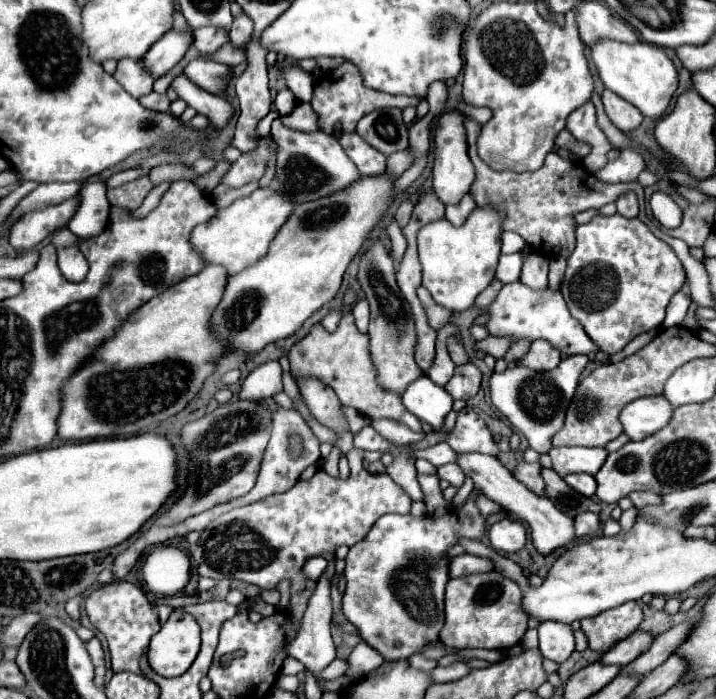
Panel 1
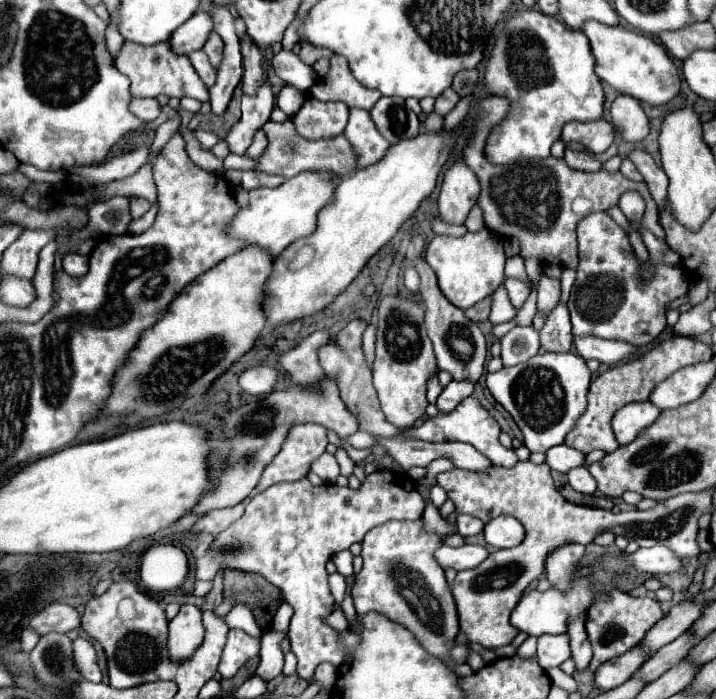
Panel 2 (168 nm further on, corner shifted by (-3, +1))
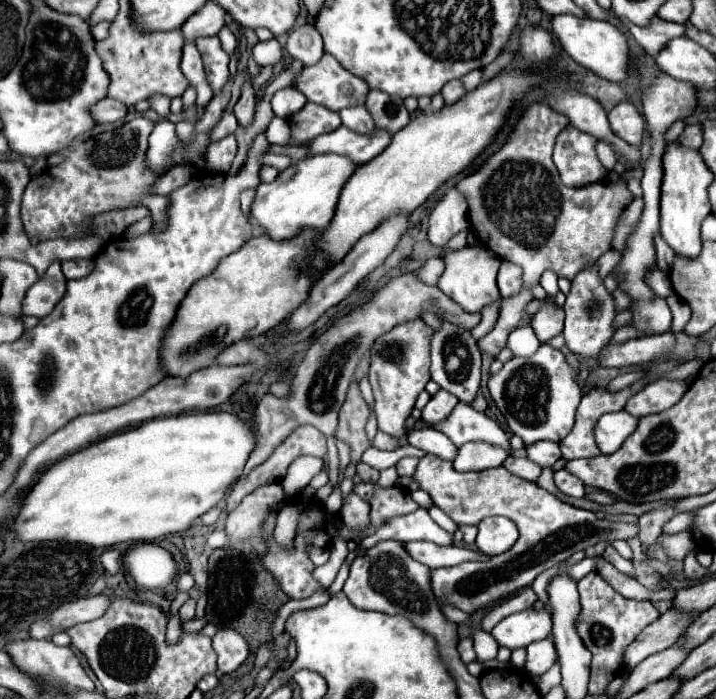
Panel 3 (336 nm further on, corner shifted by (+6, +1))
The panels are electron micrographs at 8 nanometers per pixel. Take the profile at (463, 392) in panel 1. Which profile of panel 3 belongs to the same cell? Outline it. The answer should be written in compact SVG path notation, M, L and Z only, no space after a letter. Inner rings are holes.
M440 389L436 395L432 395L428 405L422 409L422 421L426 421L428 425L436 425L438 421L444 421L452 413L454 405L458 405L458 399L448 391Z

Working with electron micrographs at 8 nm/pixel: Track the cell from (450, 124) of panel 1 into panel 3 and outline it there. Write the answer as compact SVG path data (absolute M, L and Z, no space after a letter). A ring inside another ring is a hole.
M450 189L430 215L428 229L430 243L436 247L444 247L450 237L454 237L458 231L468 229L466 213L468 213L466 199L458 193L458 189Z

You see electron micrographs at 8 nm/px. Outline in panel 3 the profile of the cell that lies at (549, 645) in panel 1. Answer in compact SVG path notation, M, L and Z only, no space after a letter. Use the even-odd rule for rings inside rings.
M542 639L542 641L528 645L526 653L528 655L526 655L524 669L530 675L544 675L556 661L556 649L554 649L554 643L550 639Z

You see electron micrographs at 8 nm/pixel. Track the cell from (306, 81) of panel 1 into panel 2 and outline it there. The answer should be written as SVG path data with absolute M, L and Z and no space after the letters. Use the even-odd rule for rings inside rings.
M281 49L279 53L275 53L271 59L271 67L285 85L291 85L303 93L309 93L311 85L315 85L317 73L307 63L303 63L293 51Z

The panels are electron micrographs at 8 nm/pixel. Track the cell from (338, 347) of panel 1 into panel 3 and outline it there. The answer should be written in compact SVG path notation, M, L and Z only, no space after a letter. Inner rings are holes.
M352 381L346 401L340 409L340 423L336 429L336 439L346 441L350 445L350 463L344 469L344 477L348 477L348 479L352 479L356 475L356 465L360 463L362 453L370 447L370 441L364 431L368 415L370 415L370 411L368 411L366 401L360 395L358 383Z

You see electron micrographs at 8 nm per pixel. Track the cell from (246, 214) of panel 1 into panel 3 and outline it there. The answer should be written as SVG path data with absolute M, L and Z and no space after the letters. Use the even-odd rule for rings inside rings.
M322 153L306 157L288 169L284 169L272 183L260 183L256 189L256 199L252 205L250 221L258 225L266 235L276 241L292 239L304 227L322 231L332 221L340 191L358 165L350 157L336 153Z

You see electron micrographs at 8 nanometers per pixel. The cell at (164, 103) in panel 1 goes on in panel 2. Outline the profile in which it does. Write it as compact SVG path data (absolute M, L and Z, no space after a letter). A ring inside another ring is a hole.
M133 99L131 101L131 111L139 117L139 119L143 119L143 121L153 121L153 119L157 119L159 117L159 113L161 113L161 105L159 105L159 101L157 99Z

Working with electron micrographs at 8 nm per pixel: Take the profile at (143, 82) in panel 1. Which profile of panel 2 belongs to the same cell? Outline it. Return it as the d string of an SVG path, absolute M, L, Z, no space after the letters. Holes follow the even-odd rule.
M125 41L117 59L115 59L115 67L129 77L131 81L131 95L133 97L159 97L159 95L167 95L167 97L193 97L201 103L209 101L209 89L203 85L203 81L199 81L199 75L195 73L193 65L189 63L187 55L175 55L169 47L169 41L157 43L157 45L139 45L139 43L131 43Z

